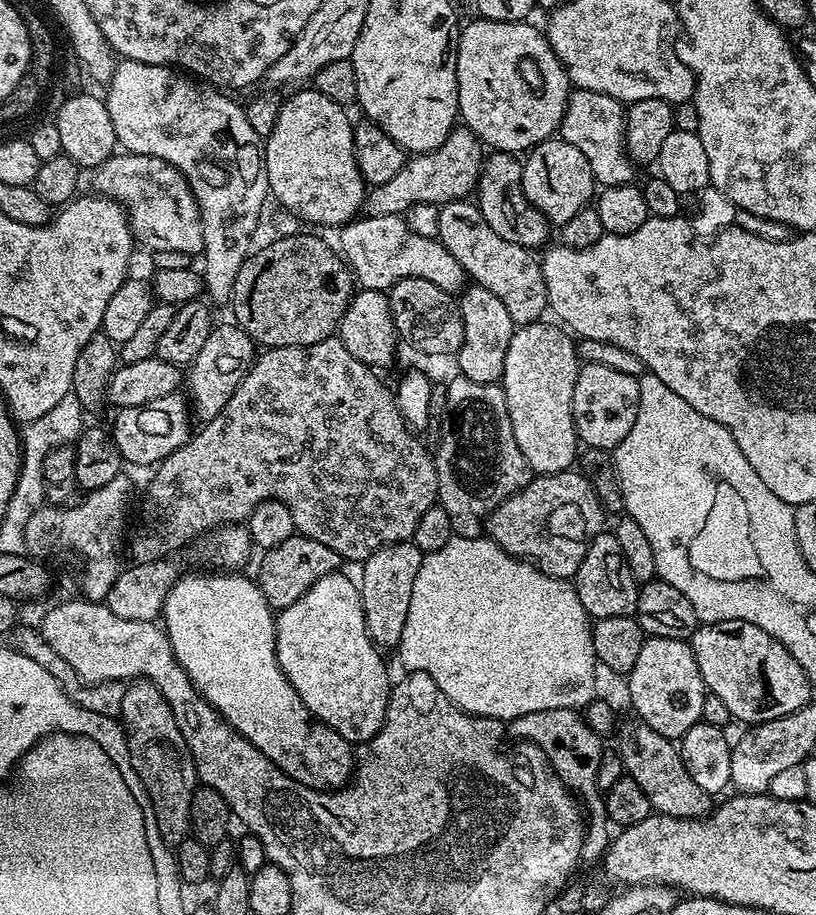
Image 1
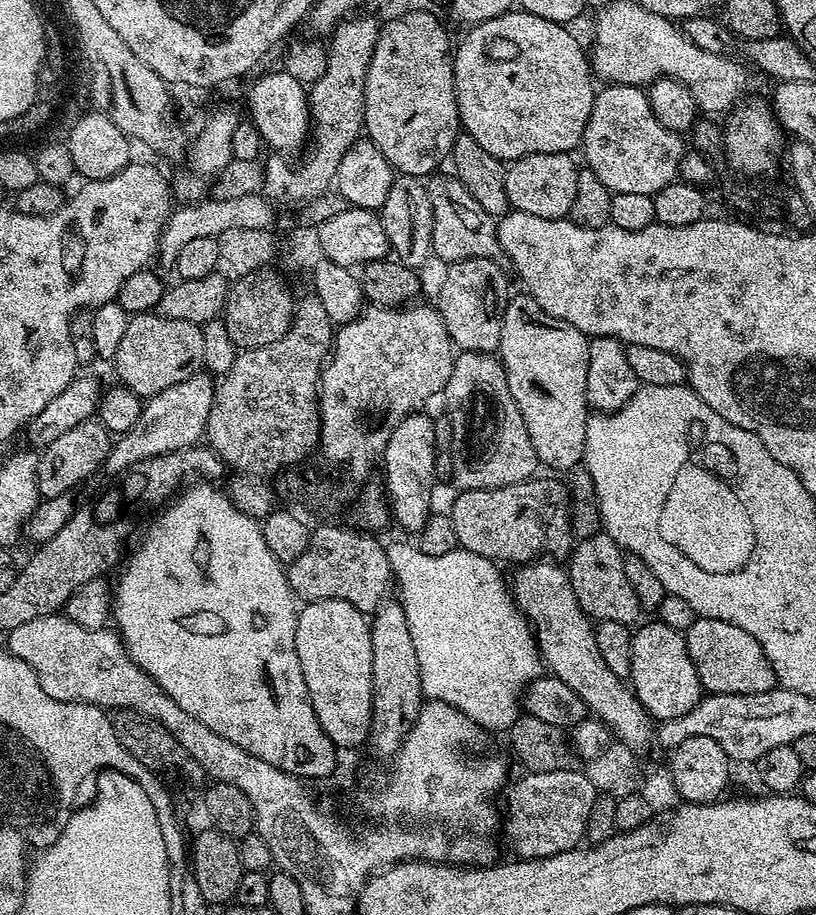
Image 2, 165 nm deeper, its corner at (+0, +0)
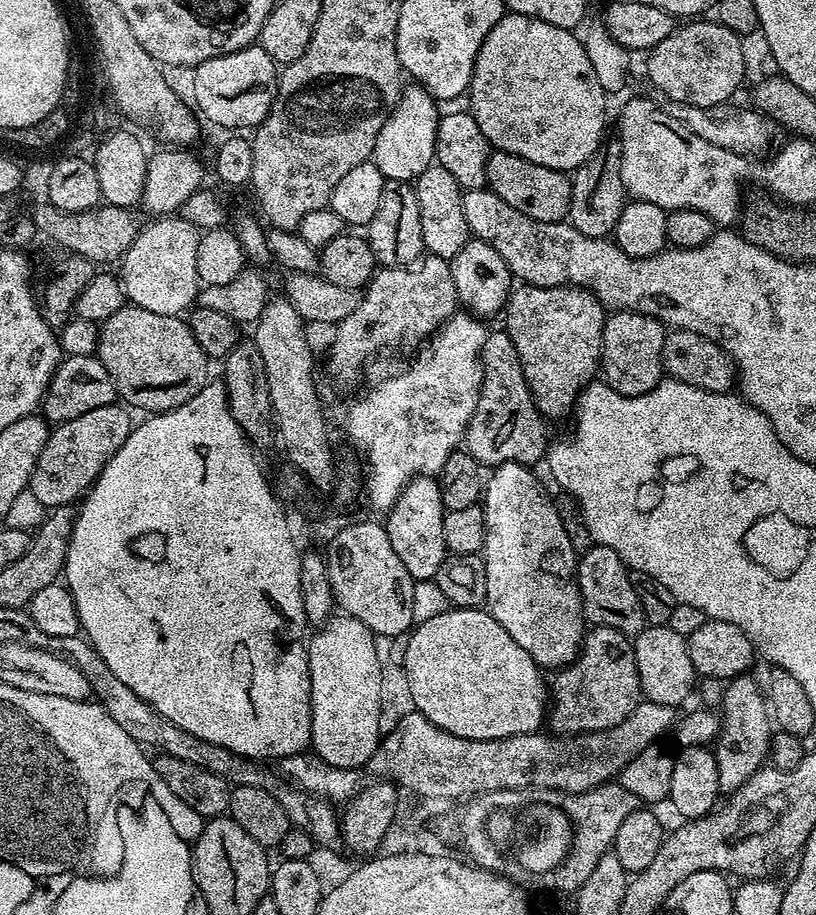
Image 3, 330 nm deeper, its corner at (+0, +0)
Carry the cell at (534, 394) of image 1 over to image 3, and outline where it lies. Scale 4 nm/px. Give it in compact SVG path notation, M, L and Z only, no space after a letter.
M520 286L509 295L502 313L508 337L520 359L536 409L549 421L569 415L581 390L593 383L600 362L606 309L592 292L565 286Z

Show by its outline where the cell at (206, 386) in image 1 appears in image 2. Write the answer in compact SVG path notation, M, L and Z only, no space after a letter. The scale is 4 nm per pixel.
M208 374L191 376L186 382L178 382L178 386L170 386L170 390L162 390L147 397L138 414L138 422L134 422L128 432L121 432L115 437L112 448L104 459L103 471L108 471L116 478L144 459L199 445L208 431L208 419L215 397L216 384Z

